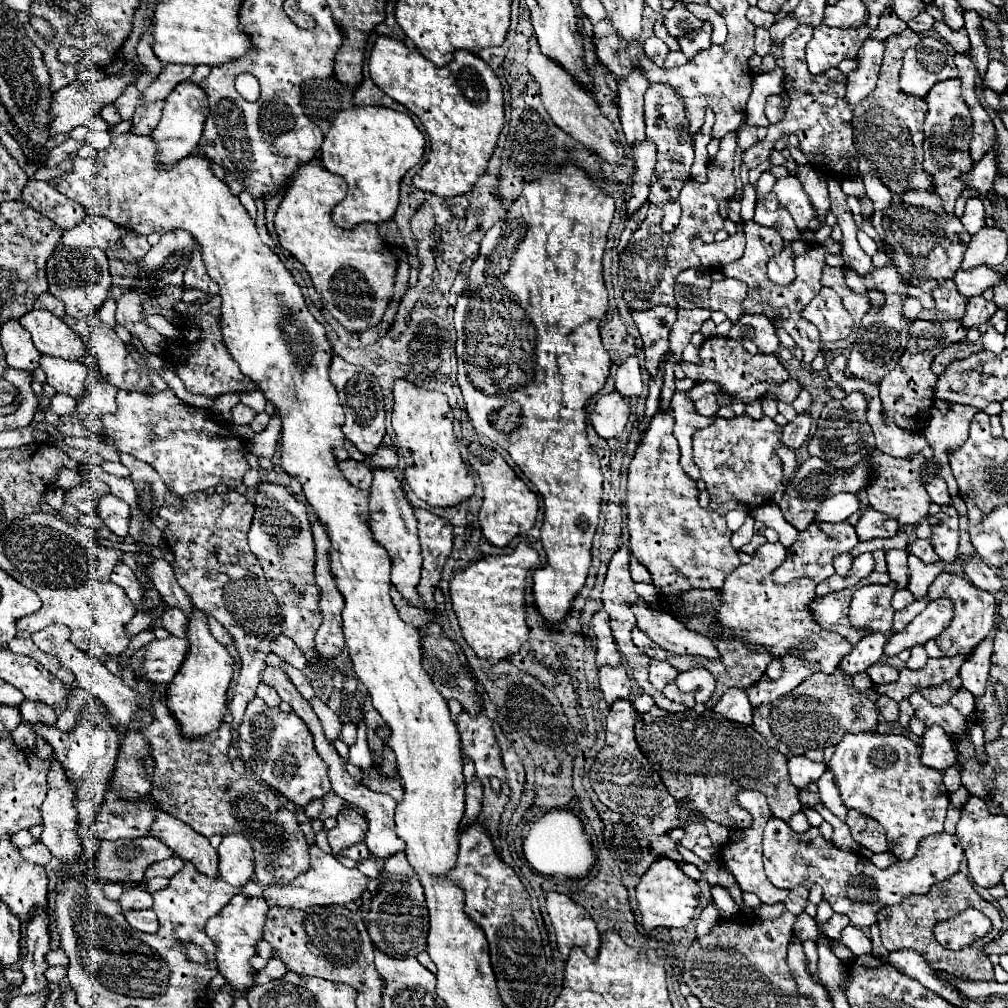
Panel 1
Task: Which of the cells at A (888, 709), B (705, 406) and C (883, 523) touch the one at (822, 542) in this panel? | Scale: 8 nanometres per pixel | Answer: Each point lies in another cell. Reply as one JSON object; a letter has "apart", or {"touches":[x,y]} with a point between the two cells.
{"A":"apart","B":"apart","C":{"touches":[856,534]}}

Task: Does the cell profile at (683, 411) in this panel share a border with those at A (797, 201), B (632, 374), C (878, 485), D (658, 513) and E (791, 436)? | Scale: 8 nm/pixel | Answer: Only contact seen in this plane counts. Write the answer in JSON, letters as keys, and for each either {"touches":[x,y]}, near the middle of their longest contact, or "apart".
{"A":"apart","B":"apart","C":"apart","D":{"touches":[679,447]},"E":"apart"}

